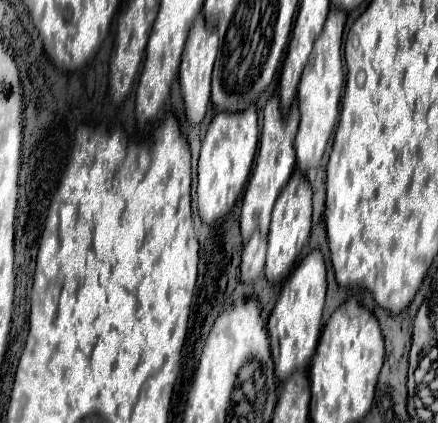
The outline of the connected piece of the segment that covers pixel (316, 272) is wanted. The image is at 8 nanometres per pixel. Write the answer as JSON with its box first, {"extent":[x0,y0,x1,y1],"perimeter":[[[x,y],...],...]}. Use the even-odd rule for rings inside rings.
{"extent":[268,249,326,379],"perimeter":[[[312,249],[300,263],[296,263],[290,277],[282,283],[276,305],[268,317],[268,335],[278,379],[286,379],[290,373],[294,373],[294,369],[306,369],[310,365],[322,329],[324,297],[326,267],[320,249]]]}

